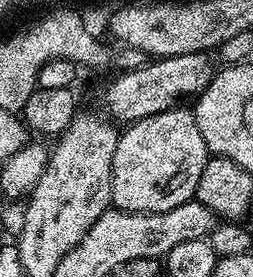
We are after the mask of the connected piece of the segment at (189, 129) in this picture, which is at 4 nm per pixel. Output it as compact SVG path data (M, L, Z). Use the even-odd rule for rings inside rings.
M177 105L162 113L147 115L120 131L112 162L112 207L115 210L162 213L195 196L198 177L202 177L210 152L206 141L202 141L195 114L186 108Z

